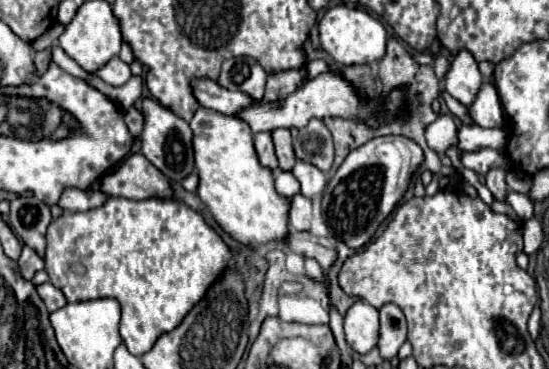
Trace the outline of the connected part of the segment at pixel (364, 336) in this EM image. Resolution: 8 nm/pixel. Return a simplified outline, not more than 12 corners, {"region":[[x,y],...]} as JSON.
{"region":[[357,301],[345,313],[345,339],[357,353],[379,341],[379,311]]}

